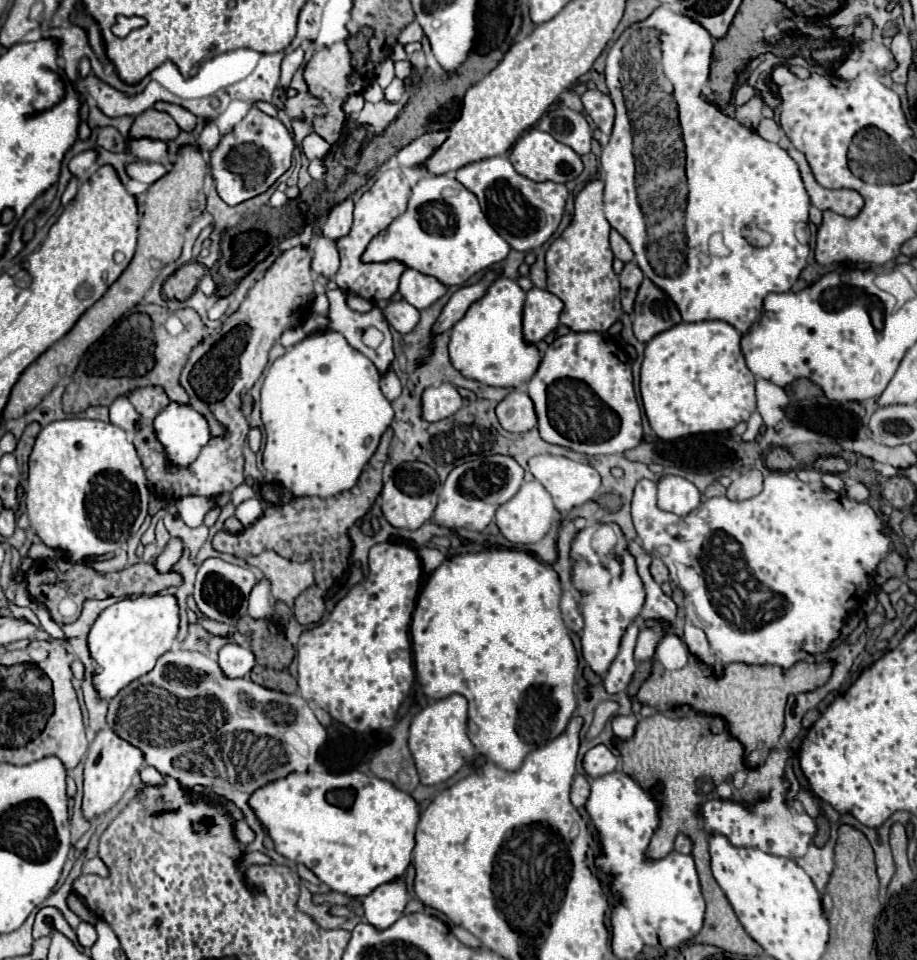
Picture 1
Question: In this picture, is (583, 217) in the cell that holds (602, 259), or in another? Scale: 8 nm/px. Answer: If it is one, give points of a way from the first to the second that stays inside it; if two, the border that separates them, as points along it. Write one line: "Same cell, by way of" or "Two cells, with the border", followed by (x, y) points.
Same cell, by way of (592, 248), (588, 233)

